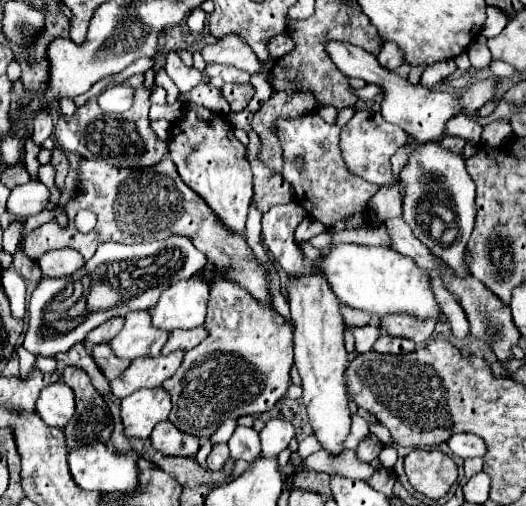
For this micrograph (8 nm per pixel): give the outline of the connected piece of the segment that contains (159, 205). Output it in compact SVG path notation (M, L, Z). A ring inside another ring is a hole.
M165 157L165 161L159 161L157 165L151 165L149 169L121 169L121 167L113 167L113 165L109 165L109 163L103 163L103 161L89 161L89 159L83 159L81 163L79 163L79 167L77 167L77 183L75 183L75 187L73 187L73 197L65 203L65 213L67 213L67 217L71 219L69 221L69 227L65 227L65 229L61 229L55 221L49 221L49 223L45 223L45 225L41 225L41 227L37 227L35 231L31 231L31 235L25 239L25 253L33 259L33 261L37 261L47 249L61 249L61 247L71 247L71 249L77 249L83 257L85 257L85 261L89 261L93 255L95 255L95 251L97 251L97 247L101 245L101 243L105 243L105 241L115 241L115 243L143 243L143 241L159 241L159 239L165 239L165 237L171 237L171 235L181 235L181 237L189 237L191 241L193 241L193 245L215 265L215 267L219 267L221 269L221 273L225 271L225 269L229 269L229 273L227 273L227 277L229 279L233 279L239 287L243 287L245 291L249 291L251 293L251 297L253 299L257 299L261 305L265 305L265 307L273 307L273 299L271 299L271 291L269 291L269 281L267 281L267 269L261 265L261 261L257 259L257 255L253 253L253 249L247 245L247 241L245 241L245 237L241 237L241 235L235 235L235 233L229 233L229 231L225 231L225 227L221 227L221 225L217 225L219 221L213 217L213 213L211 213L211 209L207 207L207 203L197 195L197 193L193 193L193 189L189 189L183 181L181 181L181 177L179 177L179 173L177 173L177 169L175 169L175 165L173 165L173 161L171 161L171 157ZM79 209L89 209L89 211L95 211L95 215L97 215L97 225L95 225L95 229L93 231L89 231L89 233L81 233L81 231L77 231L75 227L73 227L73 219L75 219L75 215L77 215L77 211Z

